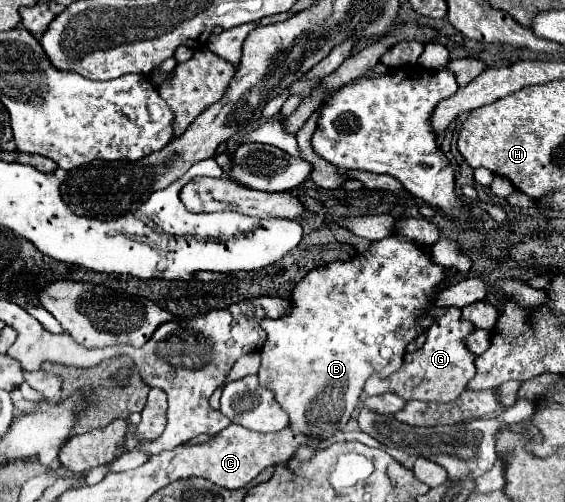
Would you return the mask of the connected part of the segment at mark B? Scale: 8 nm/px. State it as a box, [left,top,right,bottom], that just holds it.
[259,235,447,435]

